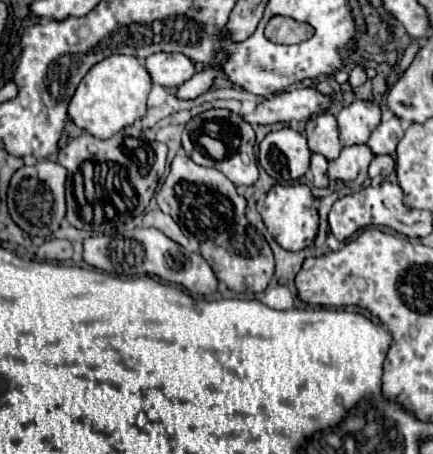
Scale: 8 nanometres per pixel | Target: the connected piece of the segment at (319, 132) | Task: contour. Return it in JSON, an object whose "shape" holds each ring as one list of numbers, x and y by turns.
{"shape":[[332,113,312,117,306,125,306,139,310,151,324,155,328,161,336,159,342,151,338,141,338,123]]}

